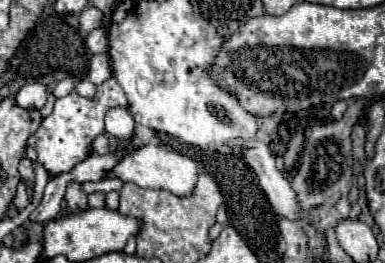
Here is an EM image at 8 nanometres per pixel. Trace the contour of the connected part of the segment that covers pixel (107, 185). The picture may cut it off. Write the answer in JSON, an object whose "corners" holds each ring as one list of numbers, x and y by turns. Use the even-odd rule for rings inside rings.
{"corners":[[103,178,99,182,83,182,81,184,81,190,85,194,91,194,91,192,111,192,111,190,119,192,121,188,123,188,123,180,119,180,119,178]]}

